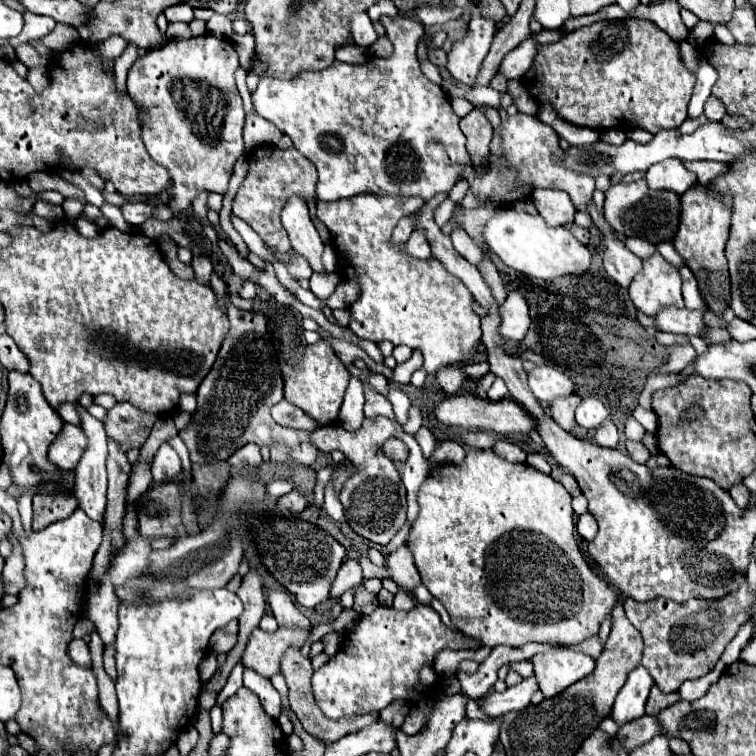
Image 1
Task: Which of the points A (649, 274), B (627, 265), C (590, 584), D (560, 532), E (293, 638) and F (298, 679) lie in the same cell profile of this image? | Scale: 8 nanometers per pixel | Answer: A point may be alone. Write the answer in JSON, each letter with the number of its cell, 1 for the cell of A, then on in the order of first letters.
{"A":1,"B":2,"C":3,"D":3,"E":4,"F":5}

